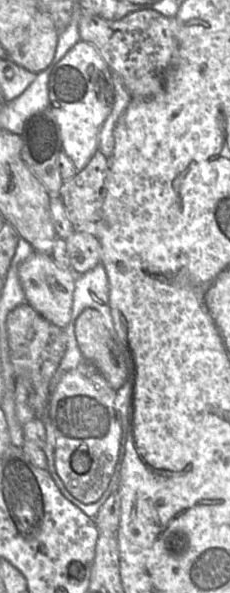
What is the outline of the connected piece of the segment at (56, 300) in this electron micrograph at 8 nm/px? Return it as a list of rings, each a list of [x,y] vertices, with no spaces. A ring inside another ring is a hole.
[[[34,252],[20,264],[18,278],[25,293],[25,303],[50,323],[64,329],[71,318],[76,275],[60,268],[50,255]]]

